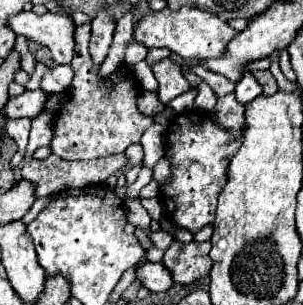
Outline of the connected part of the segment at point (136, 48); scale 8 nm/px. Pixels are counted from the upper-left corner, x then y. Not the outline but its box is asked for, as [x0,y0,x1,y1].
[124,39,148,67]

